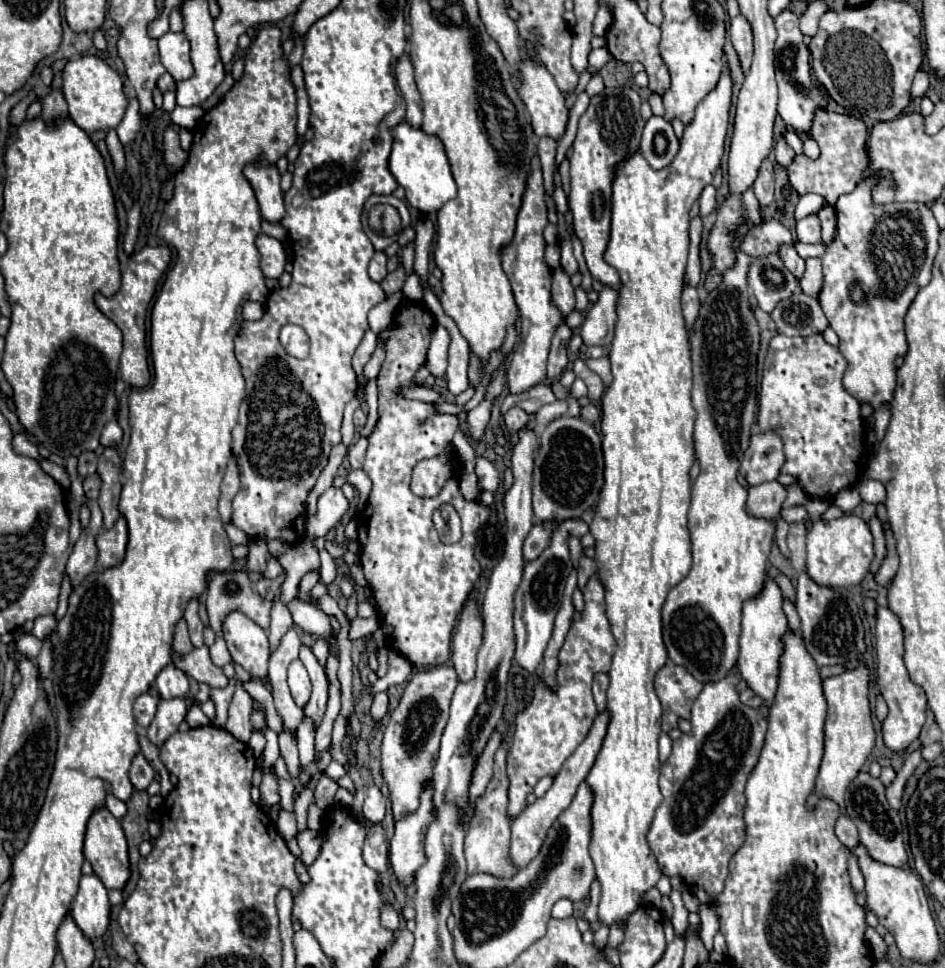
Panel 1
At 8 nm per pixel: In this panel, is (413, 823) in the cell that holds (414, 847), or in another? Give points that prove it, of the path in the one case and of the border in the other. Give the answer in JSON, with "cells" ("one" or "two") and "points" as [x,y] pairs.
{"cells":"one","points":[[412,835]]}

